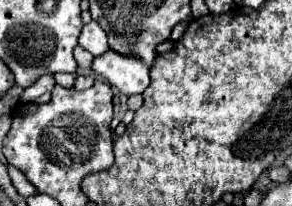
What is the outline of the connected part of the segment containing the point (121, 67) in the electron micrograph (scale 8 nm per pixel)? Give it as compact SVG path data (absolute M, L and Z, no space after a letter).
M112 50L96 56L92 60L92 70L106 78L124 96L142 94L150 82L150 68L144 66L144 62L138 58L122 58L122 54Z

